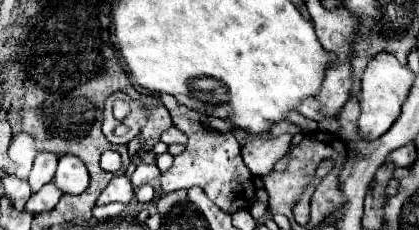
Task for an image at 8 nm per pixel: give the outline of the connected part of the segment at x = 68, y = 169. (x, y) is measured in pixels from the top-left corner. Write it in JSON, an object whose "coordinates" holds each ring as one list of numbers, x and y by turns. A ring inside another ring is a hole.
{"coordinates":[[61,156,53,178,53,184,63,194,81,194,89,186,89,172,85,164,75,156]]}

